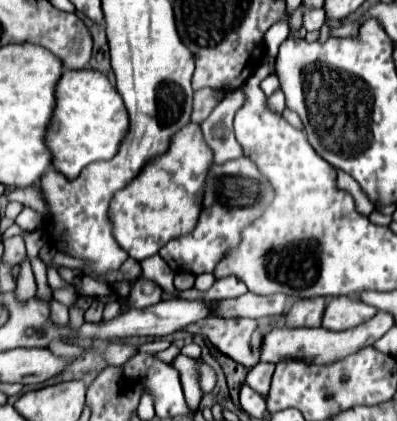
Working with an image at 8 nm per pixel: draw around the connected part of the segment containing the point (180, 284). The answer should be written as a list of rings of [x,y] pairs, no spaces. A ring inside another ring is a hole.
[[[179,272],[179,274],[175,276],[175,288],[177,288],[177,290],[193,288],[193,282],[195,282],[195,276],[189,274],[189,272]]]

